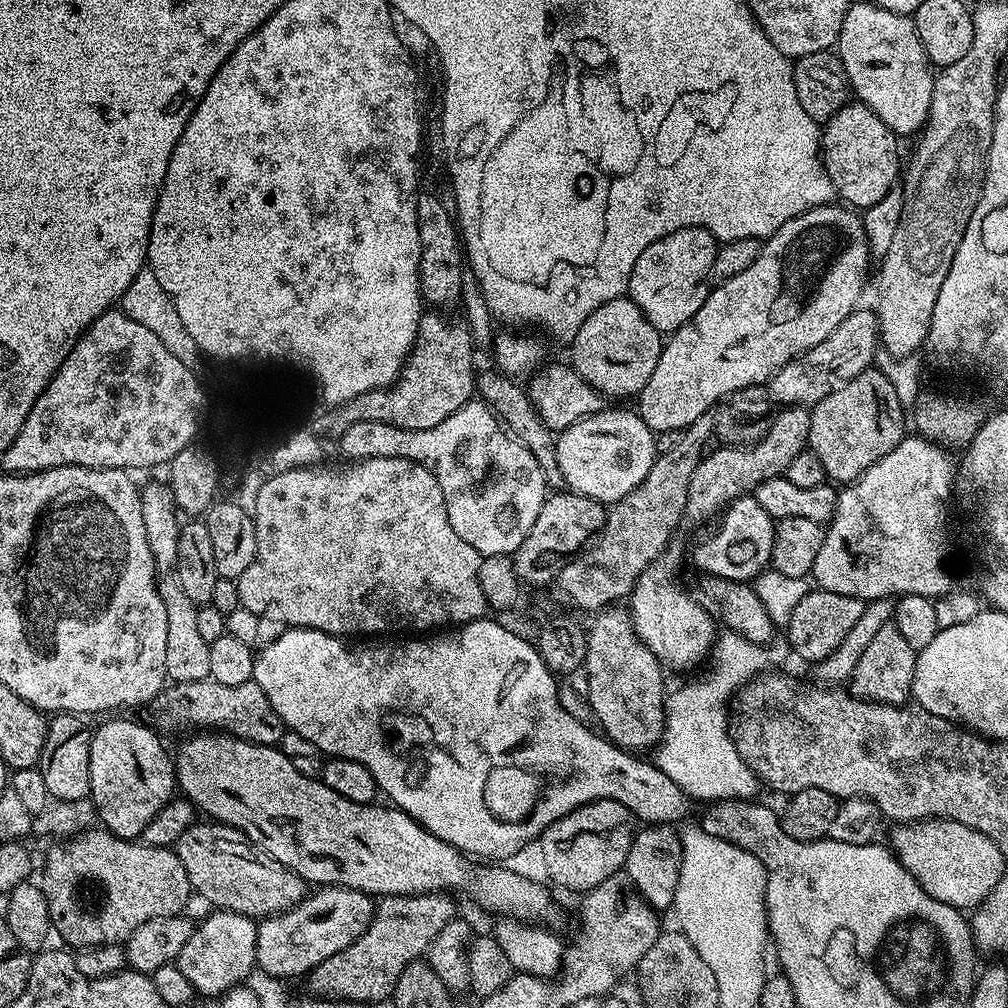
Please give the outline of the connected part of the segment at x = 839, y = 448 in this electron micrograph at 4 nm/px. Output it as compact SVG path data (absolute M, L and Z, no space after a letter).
M873 366L858 374L858 378L850 378L834 394L826 394L822 402L811 405L808 448L818 454L829 481L841 480L841 485L847 486L905 440L904 416L906 410L898 402L890 378Z

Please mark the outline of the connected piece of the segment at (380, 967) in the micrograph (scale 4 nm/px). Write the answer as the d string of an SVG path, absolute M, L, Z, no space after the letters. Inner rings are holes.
M423 892L420 896L386 896L376 904L376 914L373 916L370 926L346 950L338 950L326 962L322 962L310 973L312 988L317 997L331 998L333 1000L353 1000L358 1006L364 1004L376 1004L379 1000L386 1001L393 995L395 986L411 963L419 961L427 953L428 943L431 942L457 915L456 904L451 895L442 892Z

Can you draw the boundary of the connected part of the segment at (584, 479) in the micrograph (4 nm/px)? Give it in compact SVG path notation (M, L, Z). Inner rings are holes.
M605 407L603 410L590 414L555 437L557 468L564 479L563 487L569 492L576 492L605 506L611 506L620 500L630 490L642 483L646 474L650 474L650 466L656 461L656 436L646 426L639 411L627 412L624 408Z

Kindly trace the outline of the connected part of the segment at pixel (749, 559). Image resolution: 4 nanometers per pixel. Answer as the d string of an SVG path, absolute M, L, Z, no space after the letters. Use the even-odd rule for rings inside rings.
M745 494L733 500L724 509L716 526L717 528L692 552L692 560L701 568L701 573L718 578L752 582L771 565L776 521L772 519L770 514L766 514L766 510L762 510L762 506L756 500L755 495Z

